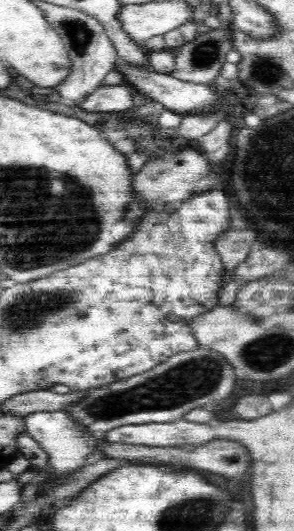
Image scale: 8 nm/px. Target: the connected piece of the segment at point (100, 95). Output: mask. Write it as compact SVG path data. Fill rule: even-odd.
M127 83L104 85L97 88L79 105L85 111L126 111L134 108L133 96L137 93Z

